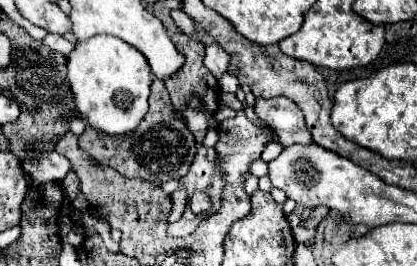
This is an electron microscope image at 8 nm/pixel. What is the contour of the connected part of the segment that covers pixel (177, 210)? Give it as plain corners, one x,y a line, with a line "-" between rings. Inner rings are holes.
179,186
179,188
171,194
171,198
173,198
173,210
171,210
171,214
169,214
169,222
177,222
177,220
183,216
185,208
187,208
187,192
183,190
183,186

